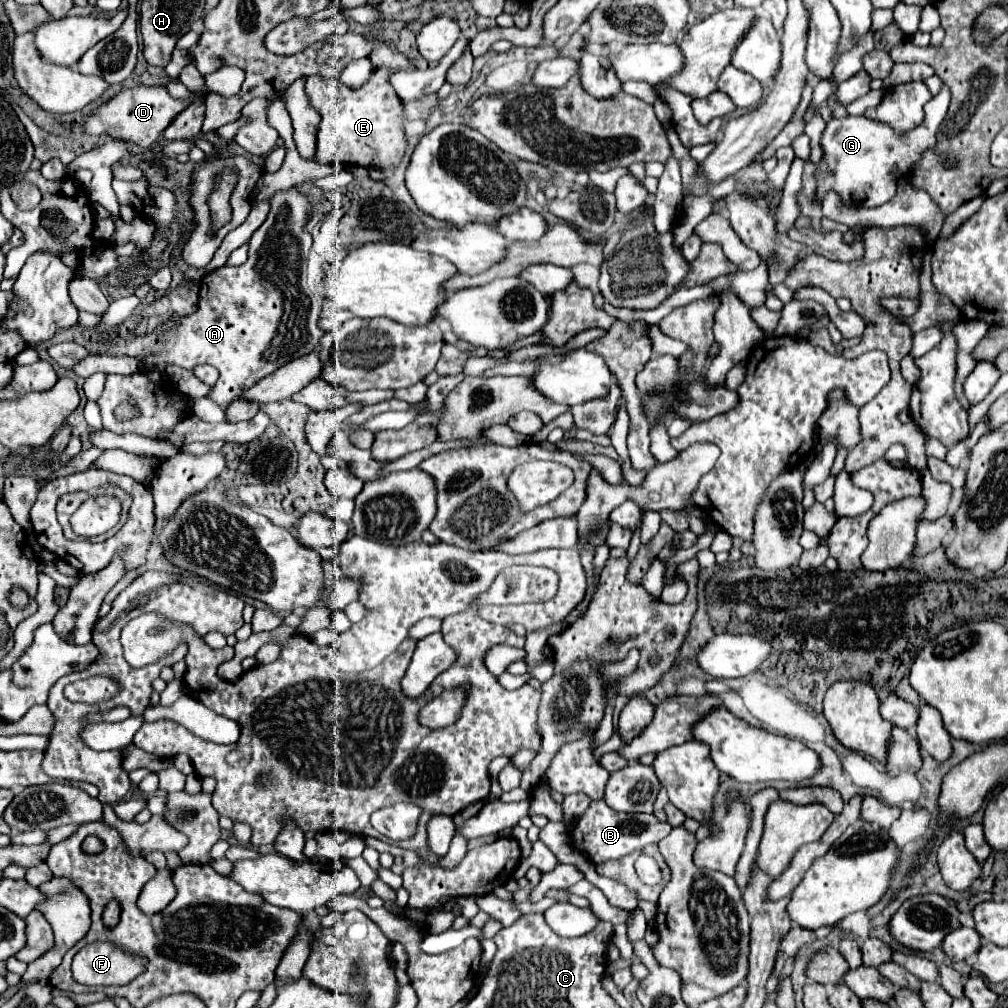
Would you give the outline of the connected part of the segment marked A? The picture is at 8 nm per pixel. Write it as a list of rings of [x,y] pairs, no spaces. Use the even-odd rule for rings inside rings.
[[[295,189],[275,193],[271,197],[271,211],[265,223],[251,237],[247,263],[239,267],[225,265],[221,269],[207,273],[199,285],[197,311],[187,315],[181,321],[179,331],[173,329],[167,335],[163,335],[159,333],[161,327],[157,327],[153,333],[147,333],[135,339],[123,339],[123,337],[105,339],[103,345],[105,345],[107,355],[135,357],[143,369],[153,369],[153,367],[163,369],[165,367],[163,363],[175,363],[185,369],[193,369],[205,363],[213,365],[219,369],[221,377],[211,391],[211,399],[217,401],[225,409],[231,401],[235,401],[243,393],[243,389],[255,385],[259,379],[273,373],[283,363],[289,363],[291,359],[299,359],[315,351],[323,331],[317,325],[319,313],[321,313],[321,301],[317,299],[315,293],[309,291],[309,285],[307,285],[307,255],[313,243],[311,233],[305,229],[309,221],[309,211],[311,211],[311,205],[303,193]]]

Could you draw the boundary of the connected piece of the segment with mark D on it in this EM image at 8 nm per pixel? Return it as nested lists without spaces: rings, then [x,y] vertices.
[[[135,87],[135,89],[125,89],[111,101],[103,103],[93,111],[89,121],[83,125],[87,135],[101,135],[101,133],[111,133],[115,139],[125,139],[133,145],[139,147],[149,147],[151,143],[157,141],[157,137],[163,133],[163,129],[173,121],[177,113],[181,113],[199,93],[195,93],[187,101],[177,101],[173,99],[165,87]]]

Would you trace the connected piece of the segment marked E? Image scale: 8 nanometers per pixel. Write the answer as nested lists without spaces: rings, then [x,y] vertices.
[[[377,67],[371,79],[363,87],[353,91],[343,83],[339,83],[337,91],[331,91],[331,81],[325,81],[317,75],[305,79],[307,99],[311,107],[317,109],[317,113],[321,115],[317,131],[317,151],[313,157],[315,163],[339,167],[359,165],[365,169],[383,171],[393,171],[399,167],[407,149],[407,139],[403,131],[405,111],[401,99],[389,83],[391,73],[393,69]]]

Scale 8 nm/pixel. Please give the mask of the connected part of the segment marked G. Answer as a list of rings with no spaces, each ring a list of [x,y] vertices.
[[[943,85],[941,91],[925,105],[925,121],[907,133],[895,133],[887,123],[867,117],[847,115],[843,119],[831,119],[821,135],[823,159],[815,171],[815,201],[821,203],[827,191],[835,191],[845,207],[879,207],[893,199],[897,191],[897,175],[911,173],[923,153],[935,147],[937,129],[947,115],[949,99],[949,87]]]

